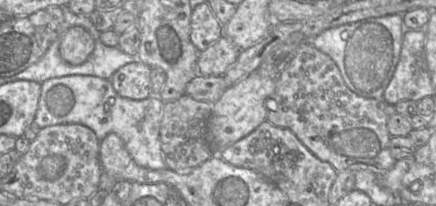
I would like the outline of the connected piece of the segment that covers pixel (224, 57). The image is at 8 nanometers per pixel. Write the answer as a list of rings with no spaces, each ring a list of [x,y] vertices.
[[[223,35],[205,51],[199,52],[197,73],[203,76],[223,76],[234,64],[240,51],[228,37]]]

